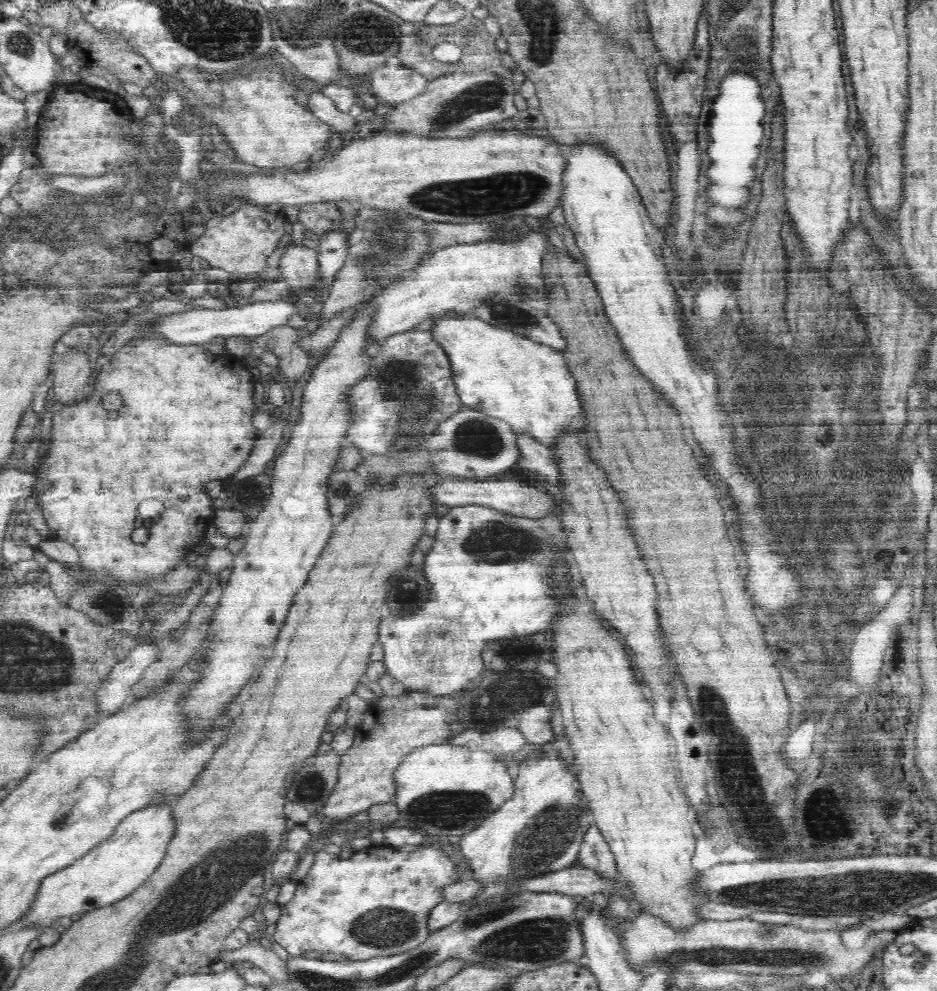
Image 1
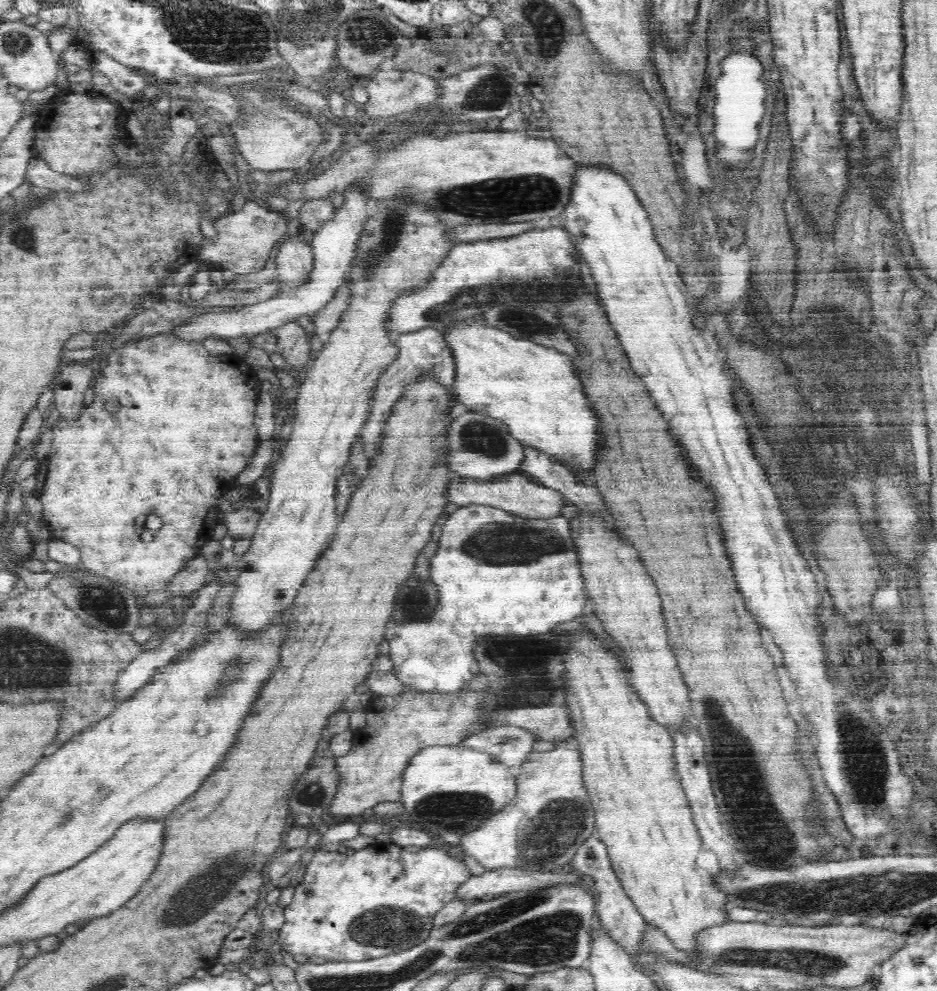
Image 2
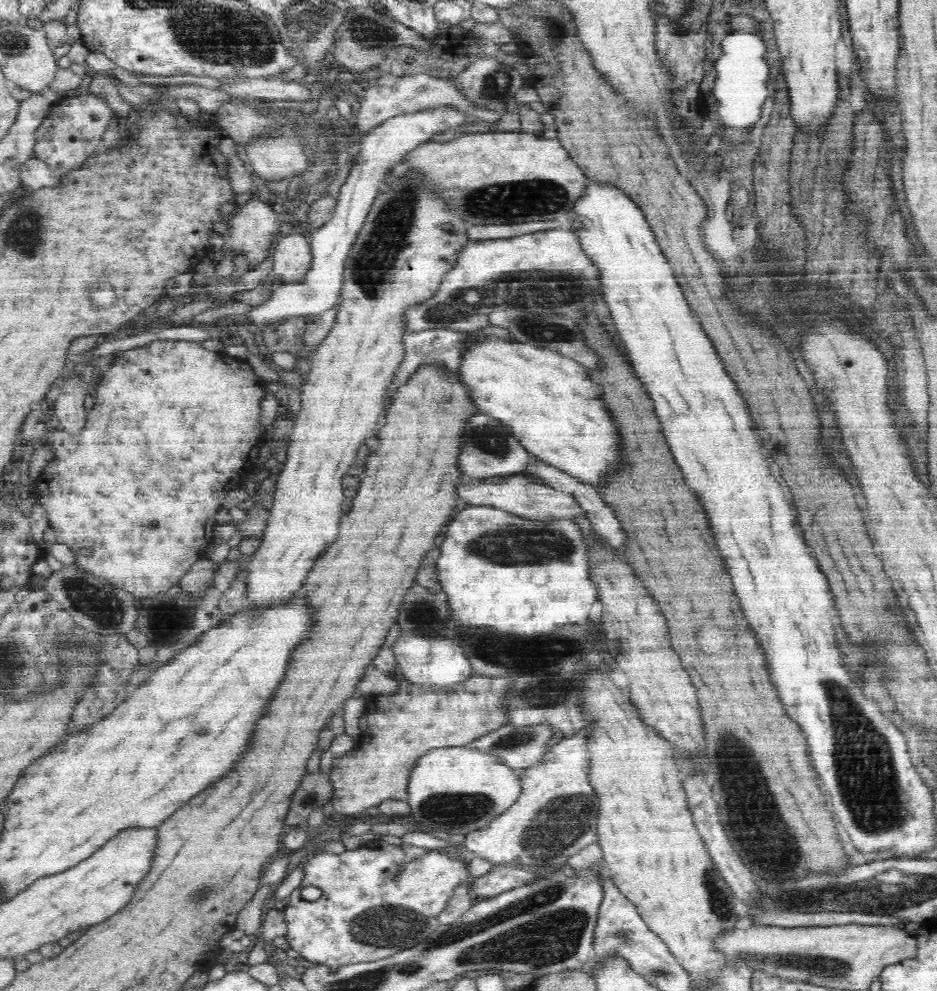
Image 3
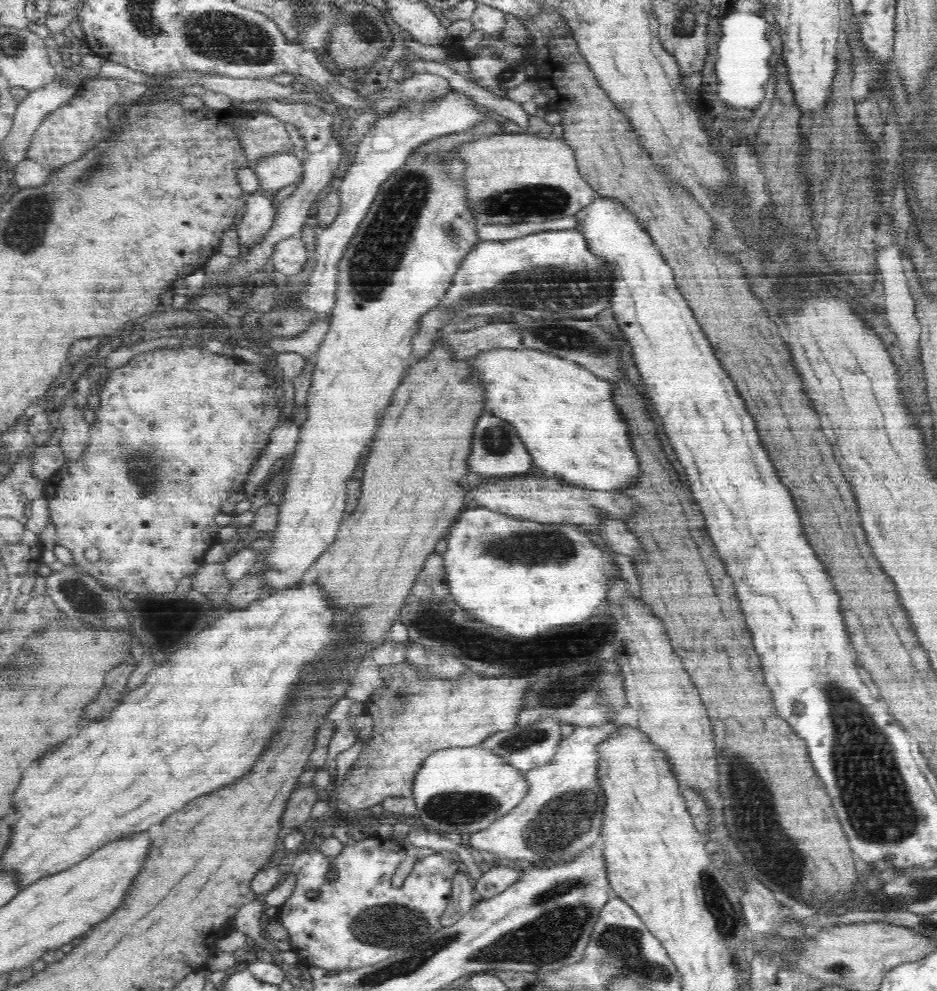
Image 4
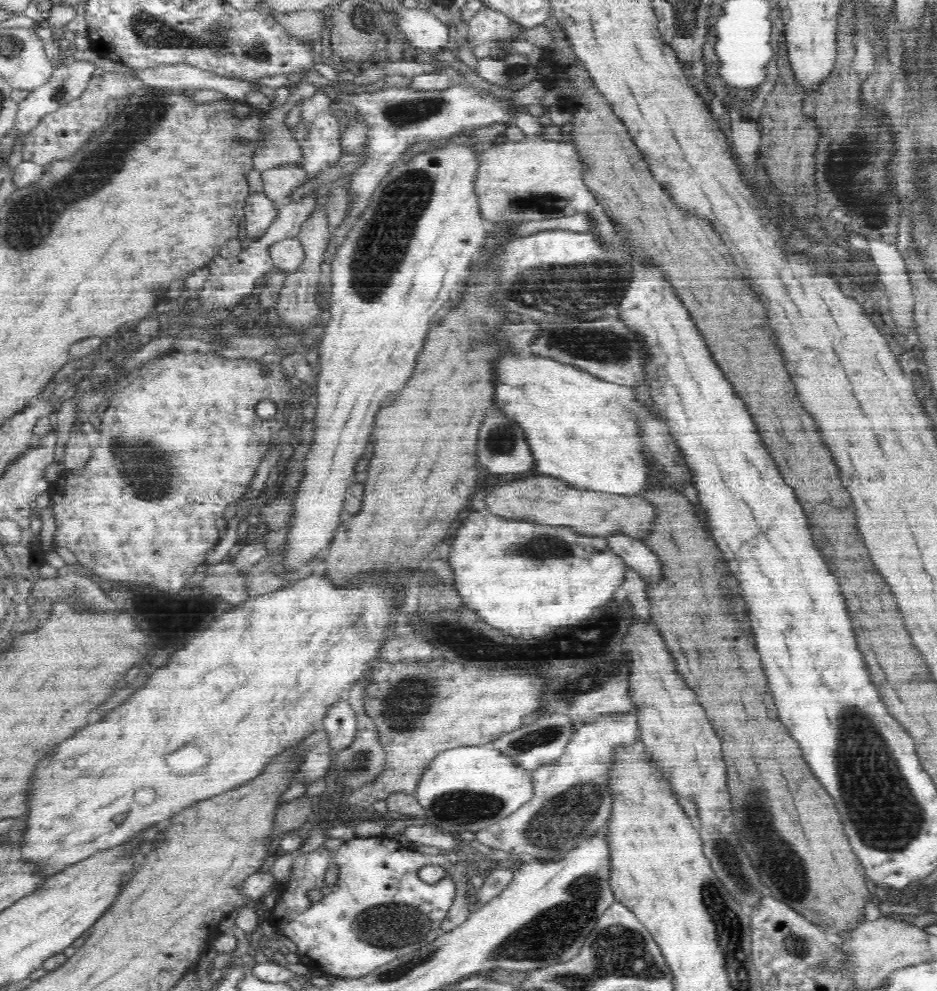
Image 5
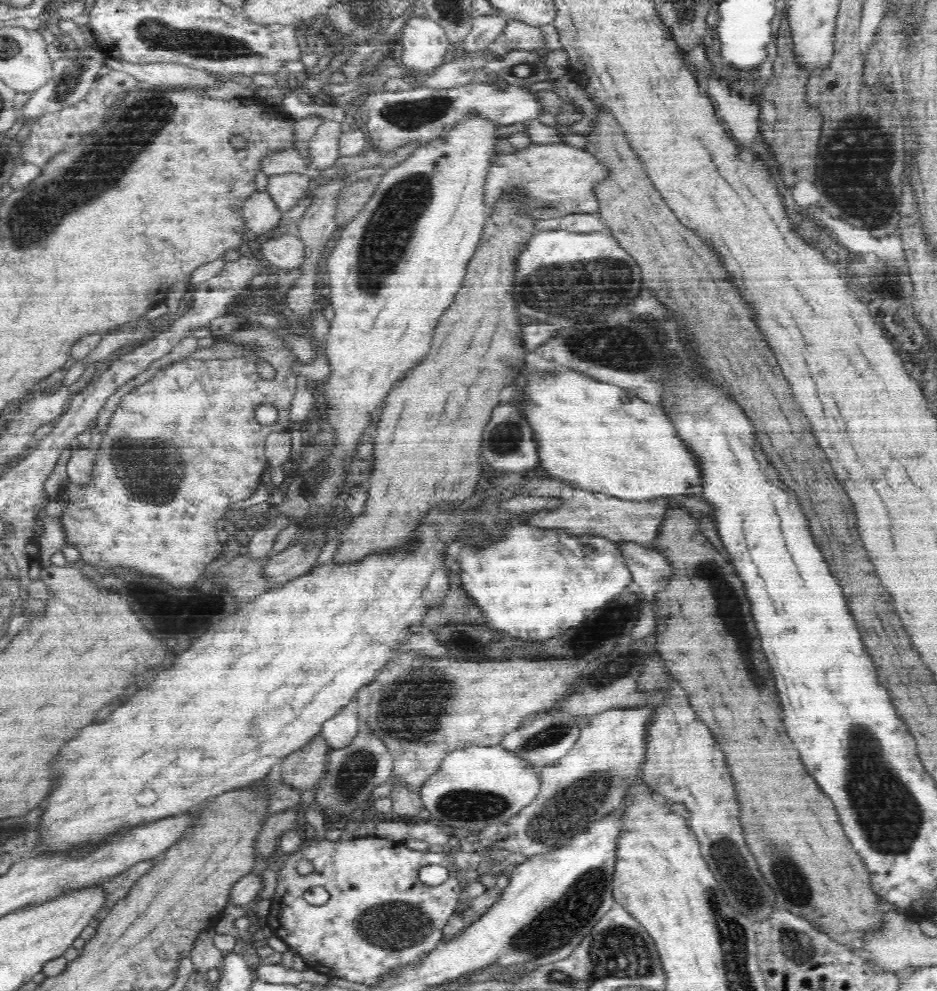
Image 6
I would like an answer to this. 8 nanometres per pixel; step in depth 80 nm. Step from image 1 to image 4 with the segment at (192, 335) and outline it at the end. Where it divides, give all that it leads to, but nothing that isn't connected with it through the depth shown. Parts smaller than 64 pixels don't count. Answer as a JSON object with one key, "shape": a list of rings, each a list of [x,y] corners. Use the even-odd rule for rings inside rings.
{"shape":[[[450,93],[436,102],[410,103],[396,109],[391,116],[380,117],[369,132],[359,141],[358,152],[354,162],[348,168],[346,176],[335,183],[340,198],[340,209],[332,222],[325,227],[316,227],[313,237],[314,265],[306,282],[296,289],[282,293],[270,306],[284,311],[310,311],[313,313],[330,313],[337,301],[340,286],[340,261],[347,251],[348,245],[359,231],[365,216],[370,211],[374,200],[388,178],[397,169],[406,166],[406,160],[418,147],[433,140],[433,138],[459,133],[482,121],[482,113],[478,113],[462,93]]]}

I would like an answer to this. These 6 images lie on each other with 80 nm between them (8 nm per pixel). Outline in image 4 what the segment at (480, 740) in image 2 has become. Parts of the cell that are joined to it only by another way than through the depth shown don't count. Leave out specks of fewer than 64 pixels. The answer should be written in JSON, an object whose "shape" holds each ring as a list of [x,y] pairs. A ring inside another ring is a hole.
{"shape":[[[552,719],[539,720],[526,726],[516,725],[514,728],[494,732],[486,740],[482,740],[480,746],[488,748],[492,754],[500,756],[506,765],[524,772],[549,764],[555,752],[554,748],[556,748],[556,744],[562,739],[561,734],[558,722]]]}

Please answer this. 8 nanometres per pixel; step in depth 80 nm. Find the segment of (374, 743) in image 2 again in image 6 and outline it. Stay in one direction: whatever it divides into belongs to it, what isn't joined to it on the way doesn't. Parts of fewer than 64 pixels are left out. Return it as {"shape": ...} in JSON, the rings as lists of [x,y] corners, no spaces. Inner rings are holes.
{"shape":[[[398,656],[382,664],[373,680],[356,692],[357,706],[353,707],[359,718],[367,720],[373,733],[386,745],[393,768],[388,778],[364,797],[368,797],[368,802],[372,804],[378,798],[389,796],[398,786],[416,792],[424,780],[437,770],[444,752],[472,745],[498,745],[504,734],[523,725],[524,717],[549,712],[556,698],[560,699],[567,692],[566,684],[578,674],[576,668],[576,664],[566,660],[528,662],[522,656],[514,656],[504,662],[456,662],[450,658]]]}

